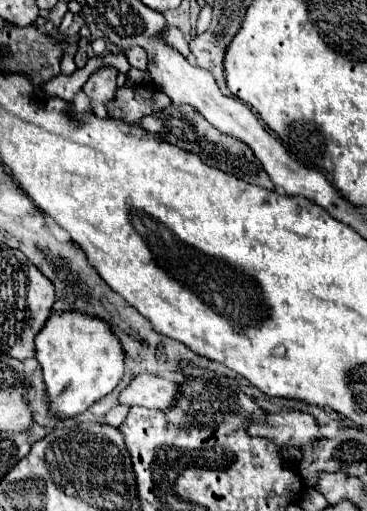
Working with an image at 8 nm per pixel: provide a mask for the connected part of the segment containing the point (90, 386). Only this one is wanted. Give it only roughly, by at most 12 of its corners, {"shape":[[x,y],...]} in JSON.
{"shape":[[53,314],[35,344],[49,408],[83,414],[121,382],[109,324]]}

